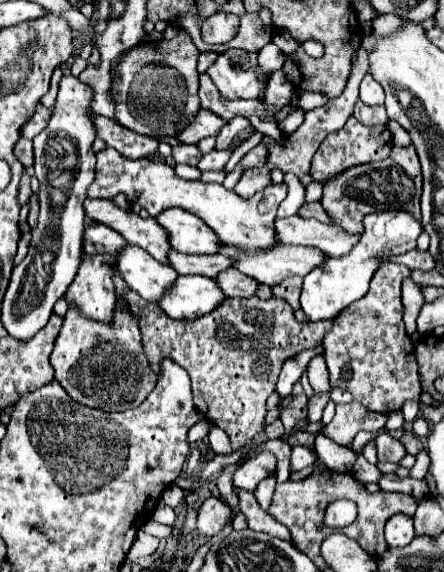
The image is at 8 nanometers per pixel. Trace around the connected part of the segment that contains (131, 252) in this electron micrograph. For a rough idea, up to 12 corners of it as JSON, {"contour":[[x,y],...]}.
{"contour":[[138,246],[116,270],[130,290],[158,302],[178,274]]}

